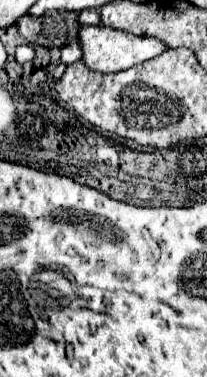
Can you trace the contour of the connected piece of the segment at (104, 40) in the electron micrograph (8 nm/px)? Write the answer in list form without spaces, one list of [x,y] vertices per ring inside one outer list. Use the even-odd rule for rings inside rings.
[[[80,25],[78,32],[78,42],[84,52],[84,64],[92,70],[98,72],[120,72],[120,70],[128,70],[140,62],[152,60],[156,56],[160,56],[162,52],[166,52],[166,44],[156,40],[156,38],[148,38],[148,36],[134,36],[130,32],[122,32],[122,30],[114,30],[108,26],[84,26]]]

